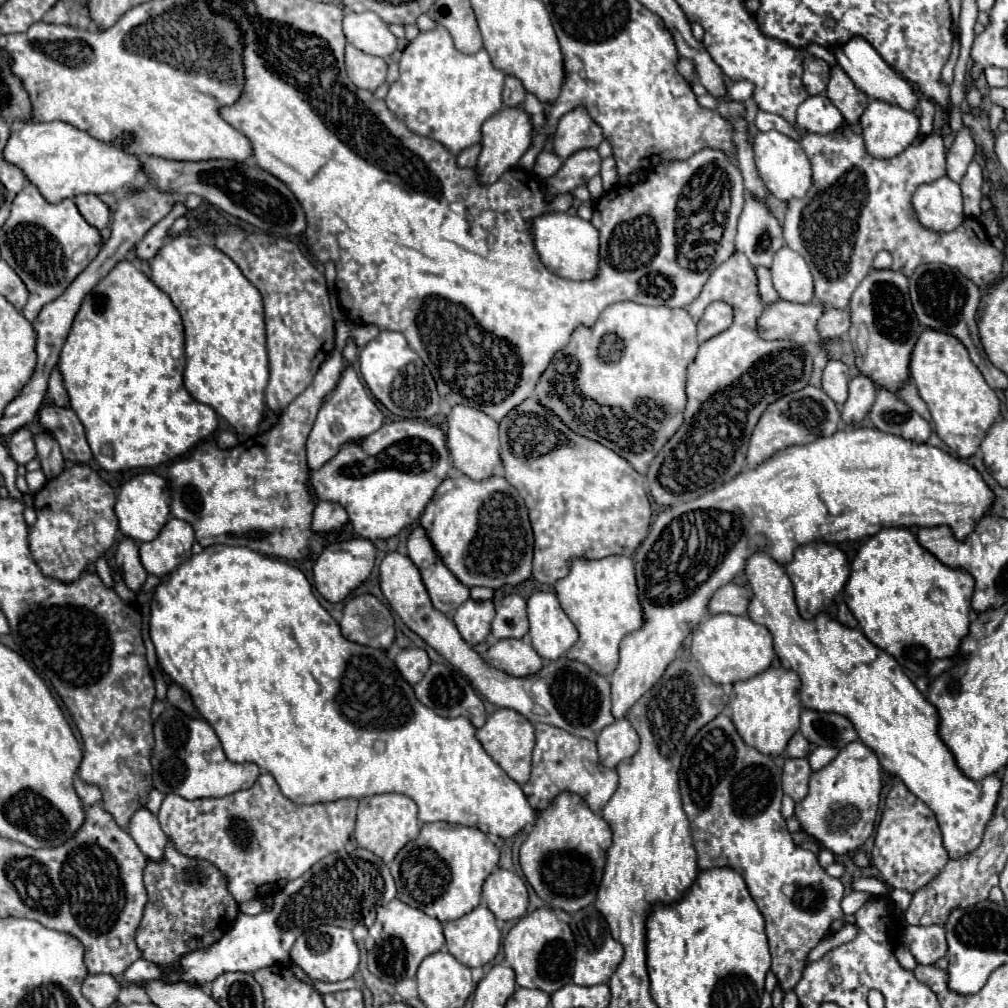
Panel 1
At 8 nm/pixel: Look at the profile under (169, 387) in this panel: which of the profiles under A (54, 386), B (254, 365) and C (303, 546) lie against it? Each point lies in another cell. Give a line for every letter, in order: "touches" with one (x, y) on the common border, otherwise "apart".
A: touches (64, 386)
B: touches (184, 348)
C: touches (191, 447)

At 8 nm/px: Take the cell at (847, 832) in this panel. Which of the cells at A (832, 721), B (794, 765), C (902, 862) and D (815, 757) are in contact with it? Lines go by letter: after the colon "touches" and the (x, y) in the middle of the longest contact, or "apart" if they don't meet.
A: touches (848, 744)
B: touches (807, 787)
C: touches (880, 805)
D: touches (827, 761)

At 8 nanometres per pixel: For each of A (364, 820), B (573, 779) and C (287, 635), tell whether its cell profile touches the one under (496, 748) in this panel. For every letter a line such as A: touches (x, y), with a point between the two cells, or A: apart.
A: apart
B: touches (531, 755)
C: touches (494, 760)

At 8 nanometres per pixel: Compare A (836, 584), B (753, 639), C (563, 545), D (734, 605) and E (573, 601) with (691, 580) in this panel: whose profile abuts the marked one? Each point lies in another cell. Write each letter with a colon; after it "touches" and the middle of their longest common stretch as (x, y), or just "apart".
A: touches (808, 542)
B: touches (700, 621)
C: touches (645, 537)
D: touches (713, 594)
E: touches (643, 617)

